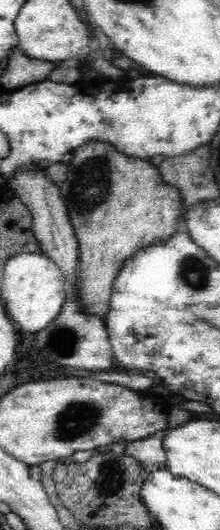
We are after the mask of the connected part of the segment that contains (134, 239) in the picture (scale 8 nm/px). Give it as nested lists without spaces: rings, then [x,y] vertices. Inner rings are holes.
[[[86,139],[76,147],[66,179],[62,180],[59,188],[80,243],[80,263],[86,276],[81,295],[90,310],[104,319],[110,286],[121,263],[147,245],[167,241],[178,230],[180,217],[185,211],[182,192],[174,184],[165,182],[158,166],[152,164],[150,158],[128,155],[107,139]]]

